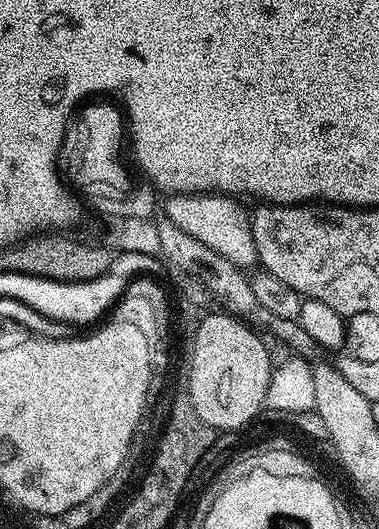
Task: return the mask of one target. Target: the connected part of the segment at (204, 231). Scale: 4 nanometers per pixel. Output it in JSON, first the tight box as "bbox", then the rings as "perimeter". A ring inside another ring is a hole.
{"bbox":[165,193,258,269],"perimeter":[[[203,193],[201,195],[172,195],[165,201],[167,202],[165,218],[172,225],[176,225],[176,229],[216,249],[220,257],[232,261],[237,267],[249,269],[250,266],[258,263],[256,241],[252,241],[251,212],[245,211],[238,204],[241,202],[237,198],[217,193]]]}

